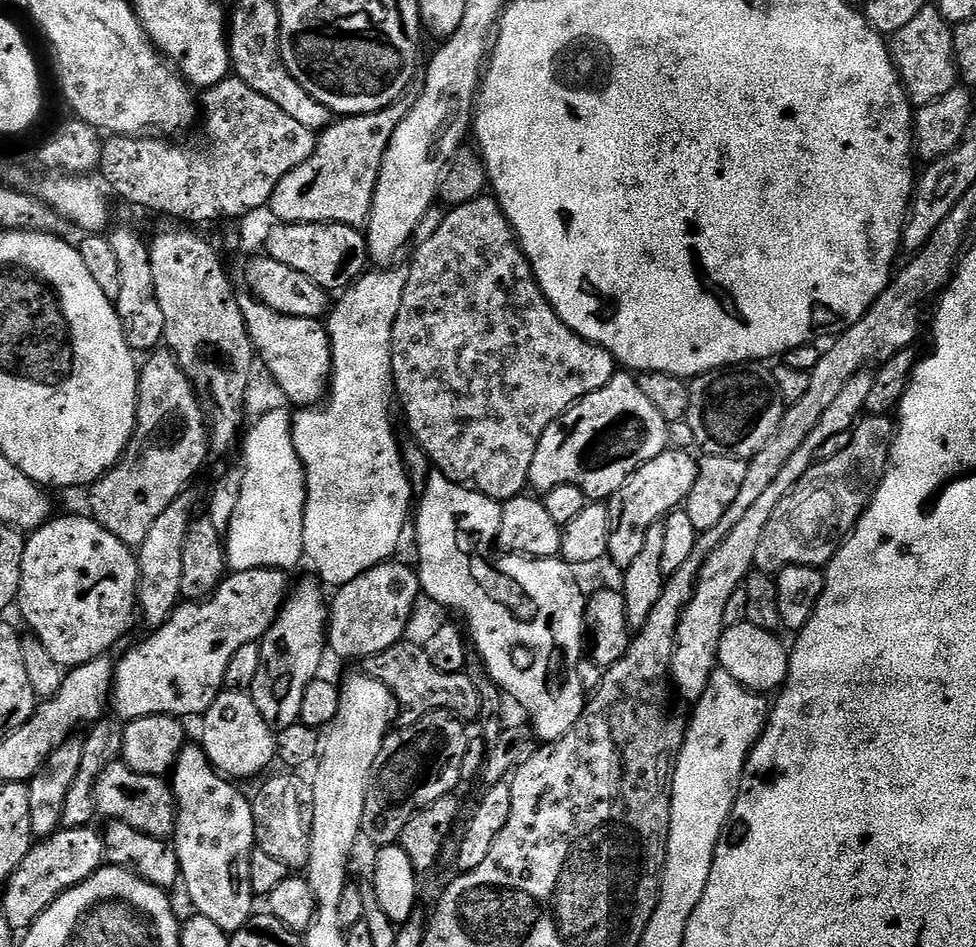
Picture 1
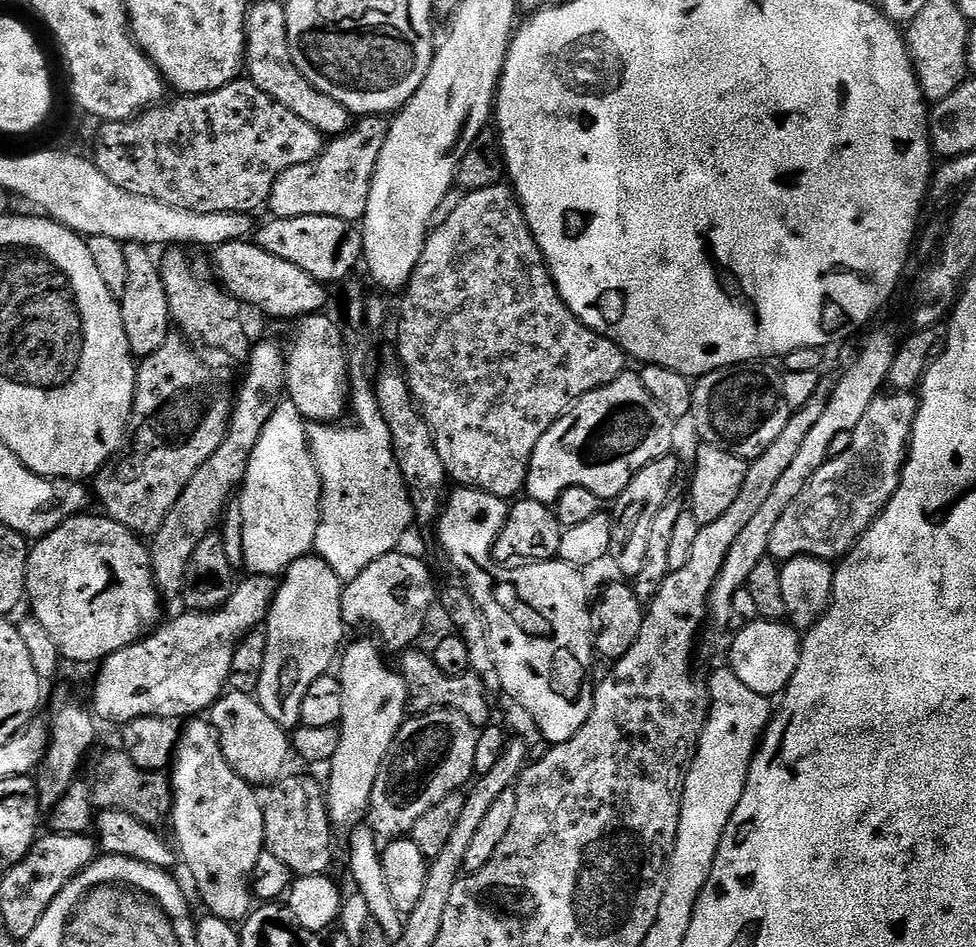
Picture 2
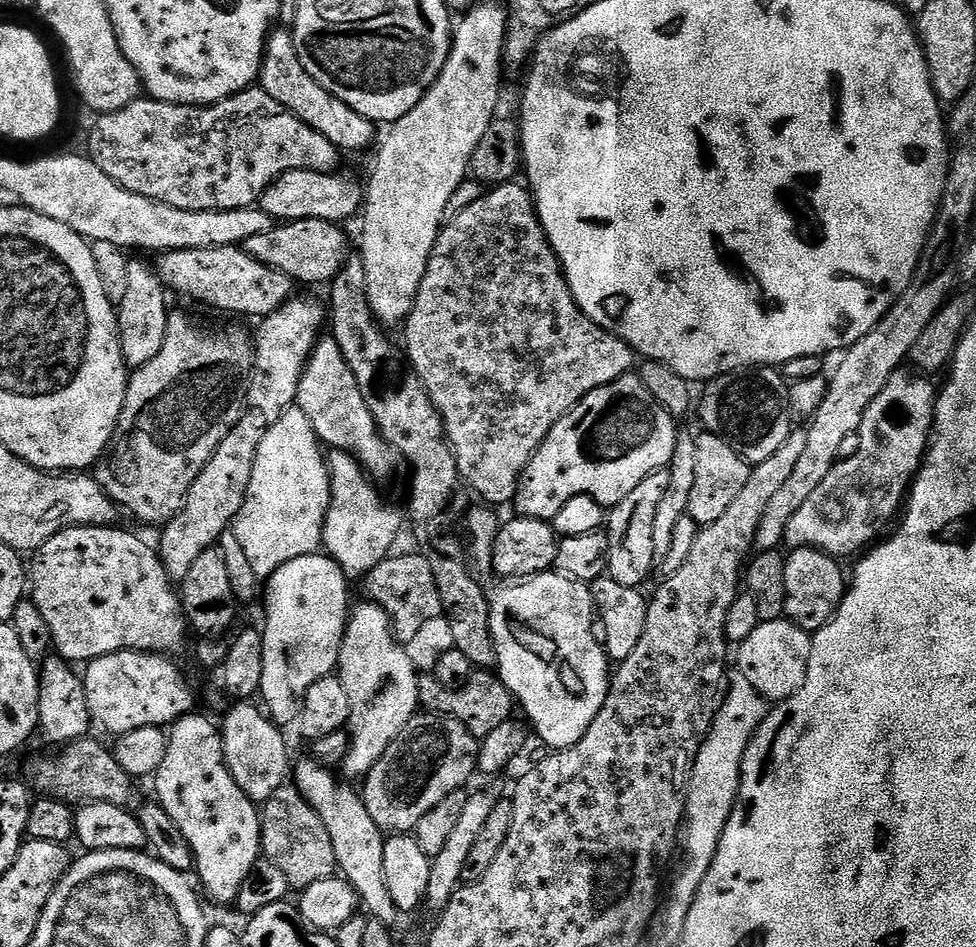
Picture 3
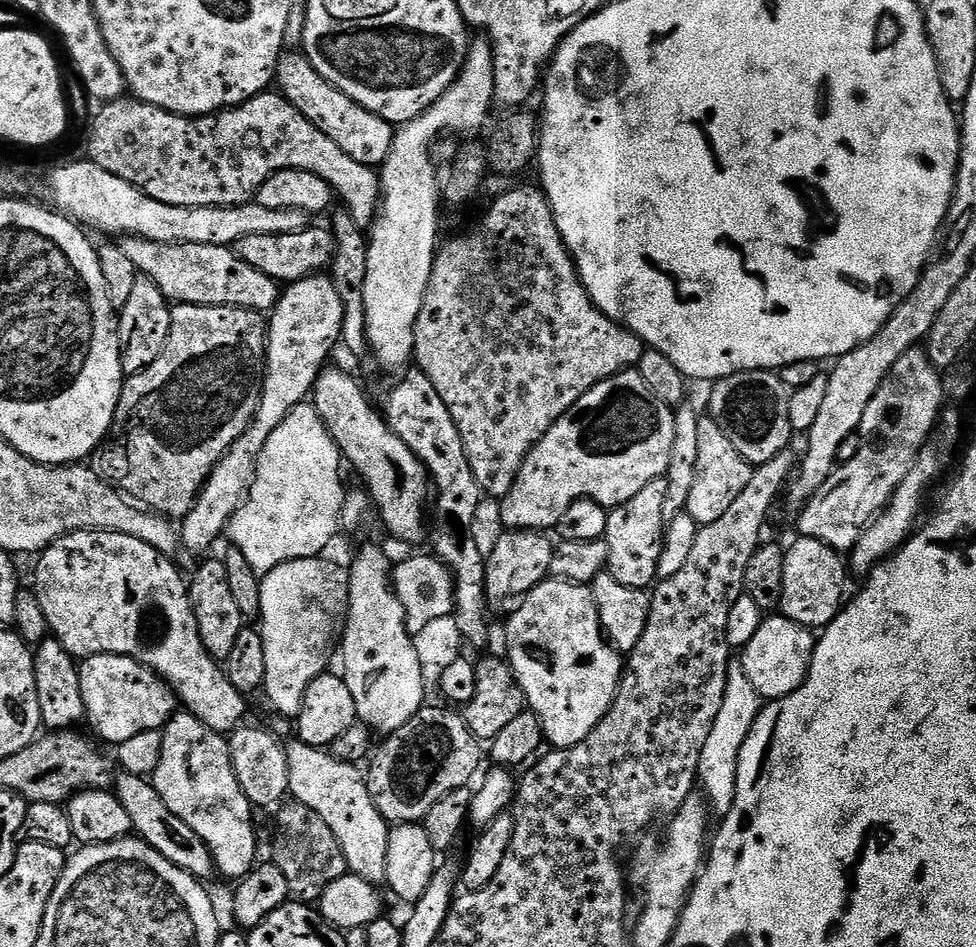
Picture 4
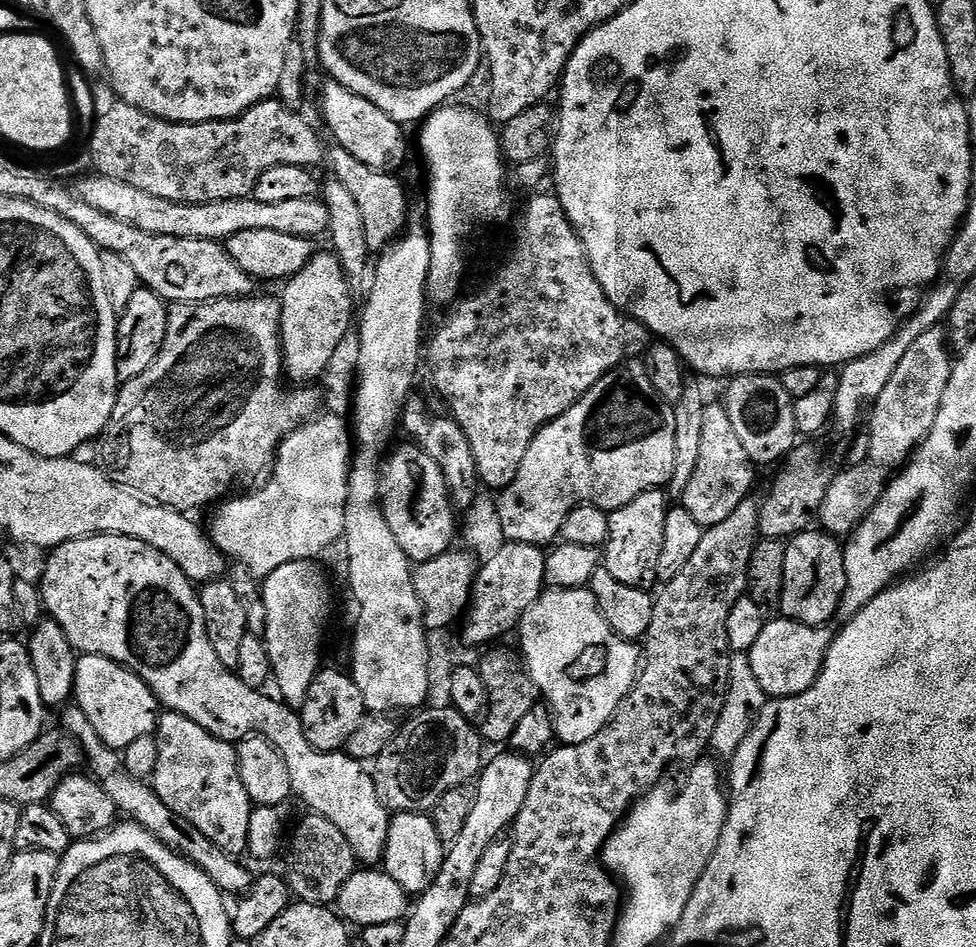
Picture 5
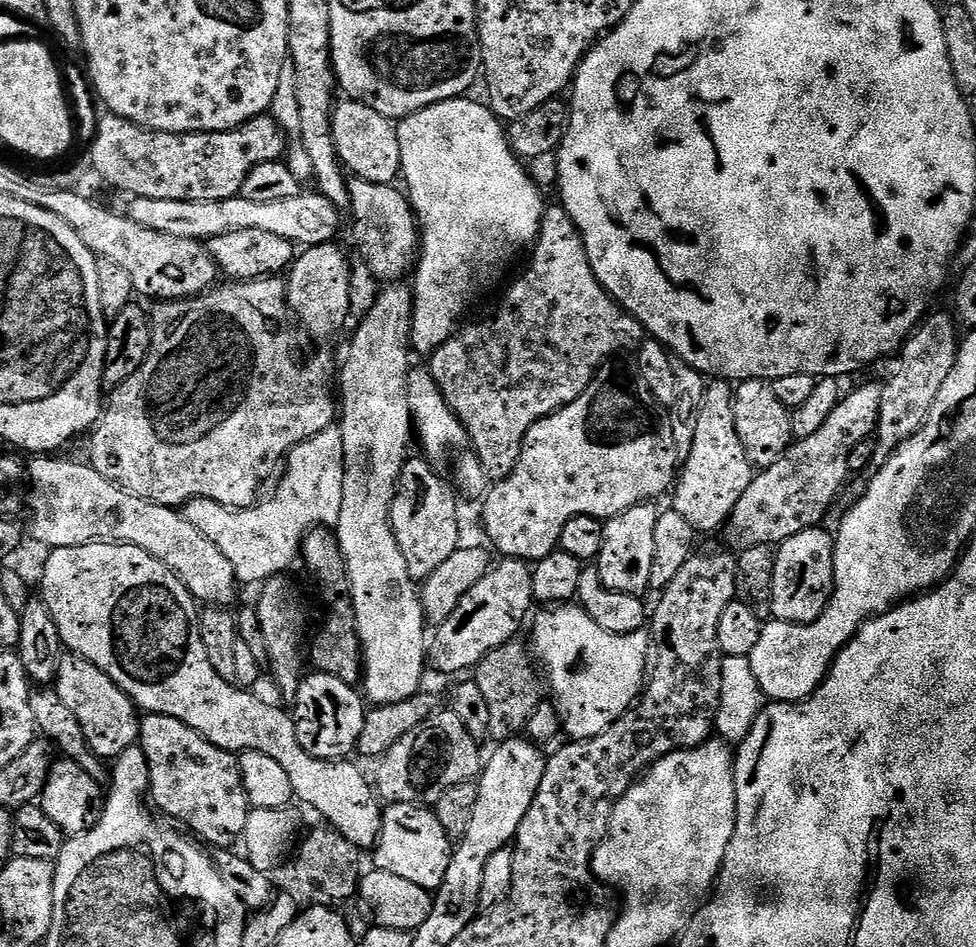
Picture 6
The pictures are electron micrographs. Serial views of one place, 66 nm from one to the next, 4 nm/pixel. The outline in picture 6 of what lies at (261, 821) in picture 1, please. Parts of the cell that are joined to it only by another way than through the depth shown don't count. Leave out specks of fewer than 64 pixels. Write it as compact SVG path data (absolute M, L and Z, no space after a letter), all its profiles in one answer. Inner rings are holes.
M331 826L316 828L308 837L301 839L298 844L298 851L295 853L296 858L296 880L300 883L299 895L305 896L308 902L322 908L336 908L347 902L351 896L357 895L362 879L362 867L360 868L361 849L355 848L344 835L337 832Z

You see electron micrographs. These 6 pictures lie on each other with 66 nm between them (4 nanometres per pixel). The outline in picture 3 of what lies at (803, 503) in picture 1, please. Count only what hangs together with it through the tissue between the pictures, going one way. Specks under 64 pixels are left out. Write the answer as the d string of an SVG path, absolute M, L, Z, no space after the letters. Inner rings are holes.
M907 371L895 372L882 394L870 402L860 423L858 454L832 467L822 486L790 518L784 535L784 544L789 549L817 548L827 556L855 557L877 539L876 527L901 511L930 442L932 413L938 395L928 381L931 379Z

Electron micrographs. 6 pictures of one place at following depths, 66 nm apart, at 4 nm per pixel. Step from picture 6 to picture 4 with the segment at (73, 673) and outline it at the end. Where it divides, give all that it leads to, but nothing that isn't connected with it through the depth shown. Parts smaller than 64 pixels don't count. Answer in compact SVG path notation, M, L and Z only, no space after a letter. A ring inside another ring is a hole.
M110 654L89 656L80 664L80 681L87 723L92 723L93 730L111 746L146 730L161 731L178 708L175 692L134 658Z

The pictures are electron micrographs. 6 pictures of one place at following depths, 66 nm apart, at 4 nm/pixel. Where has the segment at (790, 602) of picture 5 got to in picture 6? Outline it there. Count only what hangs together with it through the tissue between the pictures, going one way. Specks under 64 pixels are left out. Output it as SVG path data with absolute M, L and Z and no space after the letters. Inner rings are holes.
M823 527L807 528L790 538L786 538L775 549L774 598L771 619L785 620L791 624L809 624L818 619L828 609L832 600L832 589L836 586L836 563L834 562L834 536L831 531L823 532Z

